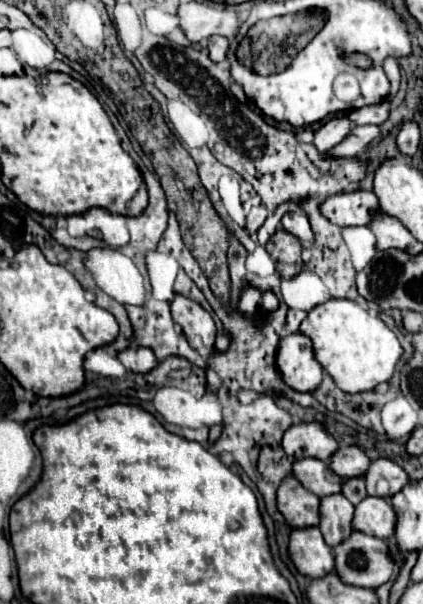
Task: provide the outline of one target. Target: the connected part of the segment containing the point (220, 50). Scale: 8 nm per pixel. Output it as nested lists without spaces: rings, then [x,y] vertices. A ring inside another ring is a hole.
[[[225,36],[209,38],[207,48],[209,48],[209,58],[213,62],[223,62],[227,58],[227,52],[229,52],[229,38],[225,38]]]

